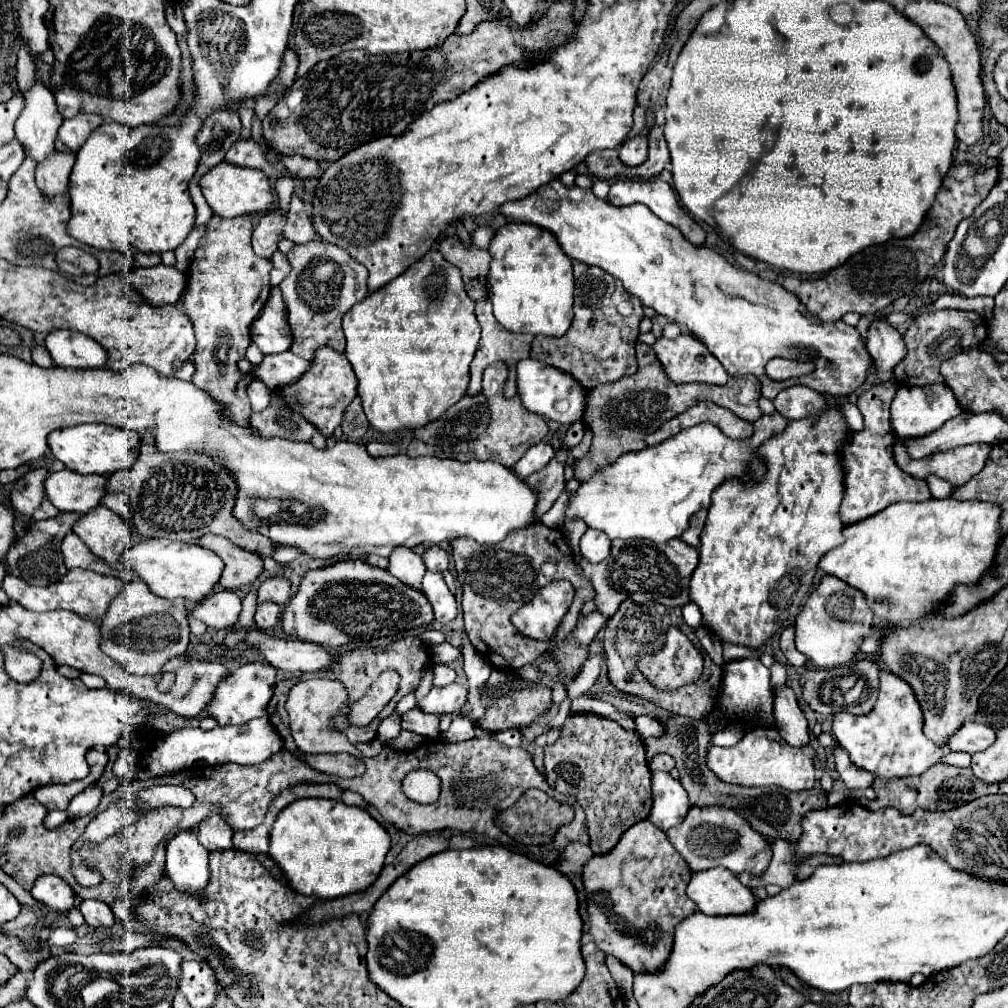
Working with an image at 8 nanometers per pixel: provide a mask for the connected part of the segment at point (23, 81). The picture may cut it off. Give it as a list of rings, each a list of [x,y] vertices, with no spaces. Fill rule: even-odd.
[[[22,44],[17,59],[16,80],[21,93],[27,92],[34,85],[35,64],[30,56],[28,44]]]

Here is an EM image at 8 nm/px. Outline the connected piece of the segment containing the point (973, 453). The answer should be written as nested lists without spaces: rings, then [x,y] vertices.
[[[894,444],[894,462],[900,470],[914,478],[926,478],[928,474],[934,474],[952,482],[954,486],[962,486],[984,468],[988,452],[988,444],[968,444],[948,452],[932,454],[924,460],[912,460],[902,444]]]

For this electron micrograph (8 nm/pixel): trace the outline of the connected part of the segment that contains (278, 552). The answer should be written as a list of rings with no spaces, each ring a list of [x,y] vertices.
[[[276,546],[274,554],[272,554],[272,560],[276,560],[278,564],[290,564],[290,562],[294,562],[296,558],[302,558],[302,560],[306,560],[306,558],[304,558],[304,554],[300,554],[298,550],[284,548],[284,546]]]

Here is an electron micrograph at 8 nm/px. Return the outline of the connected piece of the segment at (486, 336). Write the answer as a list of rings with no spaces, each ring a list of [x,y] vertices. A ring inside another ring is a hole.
[[[488,298],[476,302],[476,318],[478,318],[478,322],[480,322],[480,326],[482,326],[482,338],[480,338],[476,356],[474,356],[474,360],[472,360],[472,364],[470,364],[470,384],[468,384],[468,388],[466,388],[466,396],[476,396],[476,394],[480,394],[484,368],[490,366],[492,362],[502,360],[502,362],[508,366],[508,380],[506,380],[506,384],[504,384],[504,396],[506,396],[506,398],[512,398],[512,396],[516,396],[516,364],[518,364],[520,360],[524,360],[524,358],[530,356],[530,348],[532,348],[534,336],[532,336],[532,334],[514,334],[514,332],[508,332],[506,328],[502,328],[502,326],[498,324],[498,320],[494,318],[494,314],[492,314],[492,304],[490,304]]]

